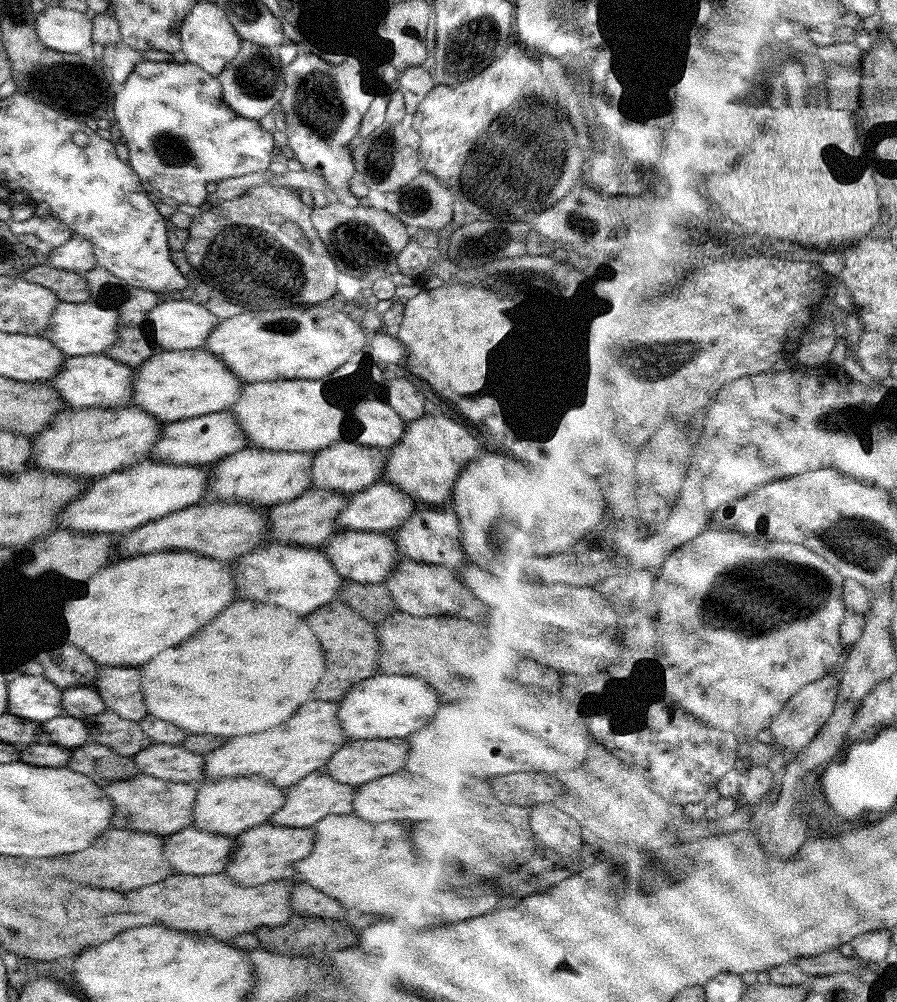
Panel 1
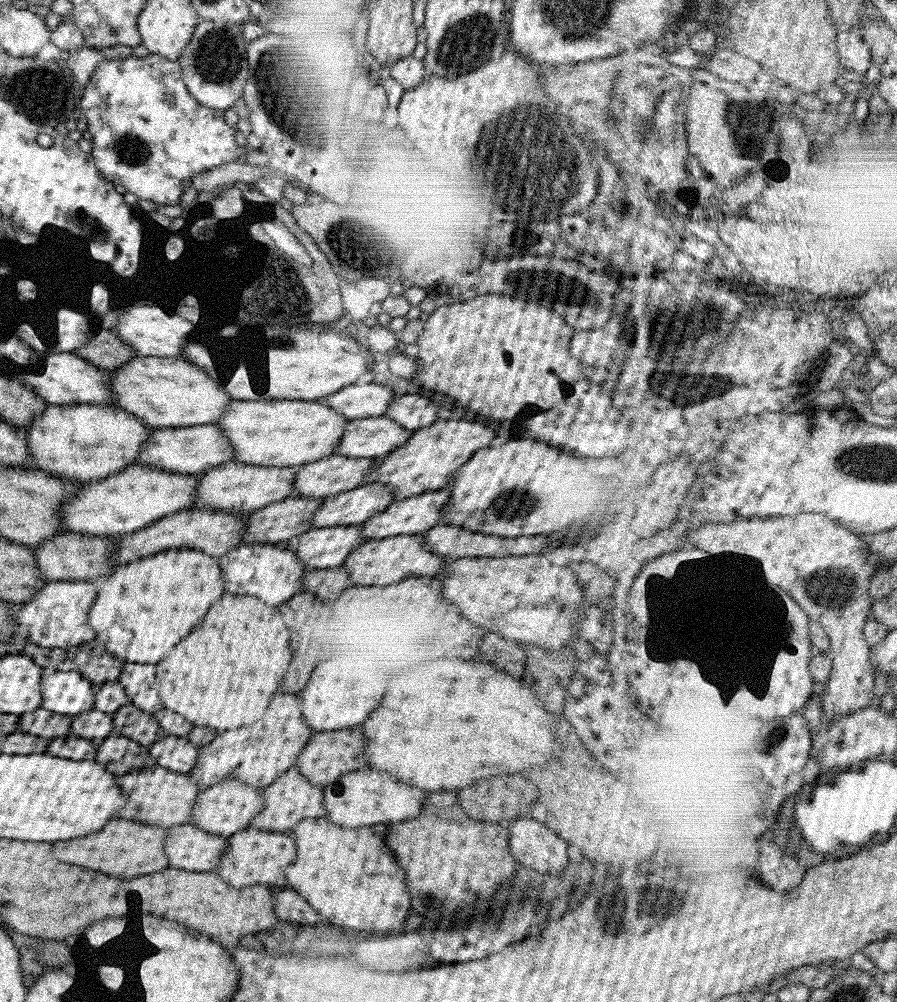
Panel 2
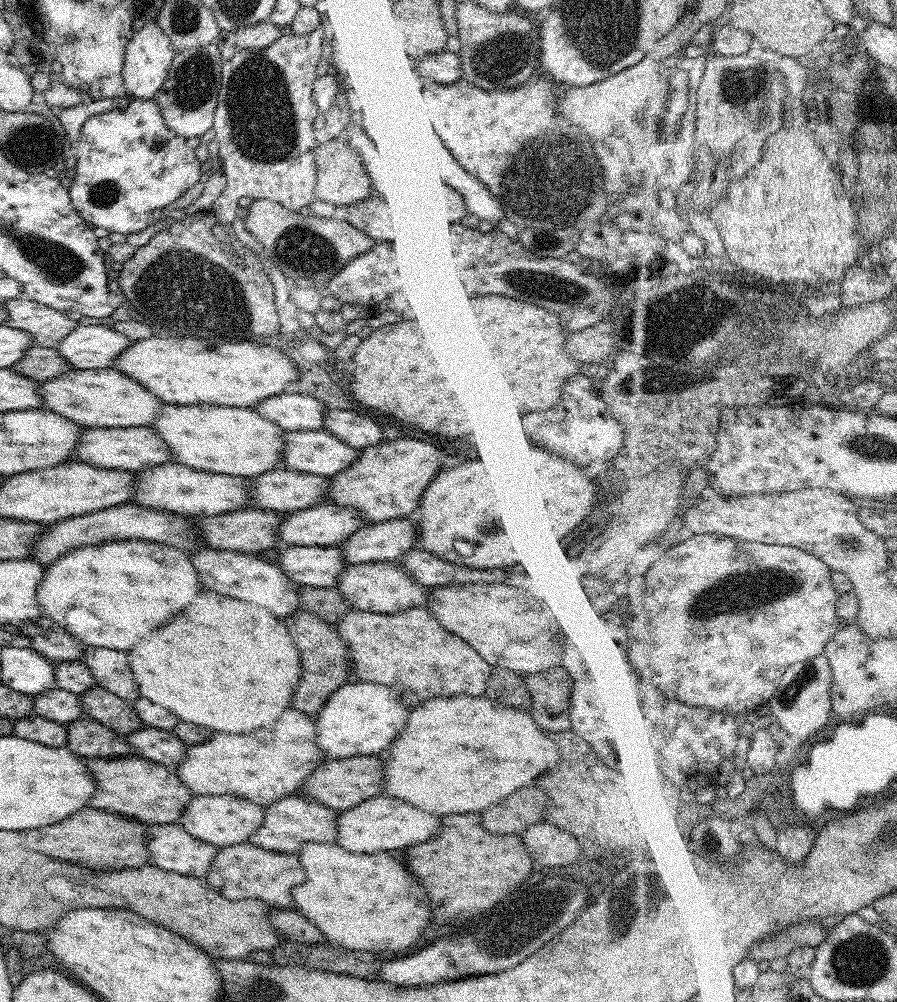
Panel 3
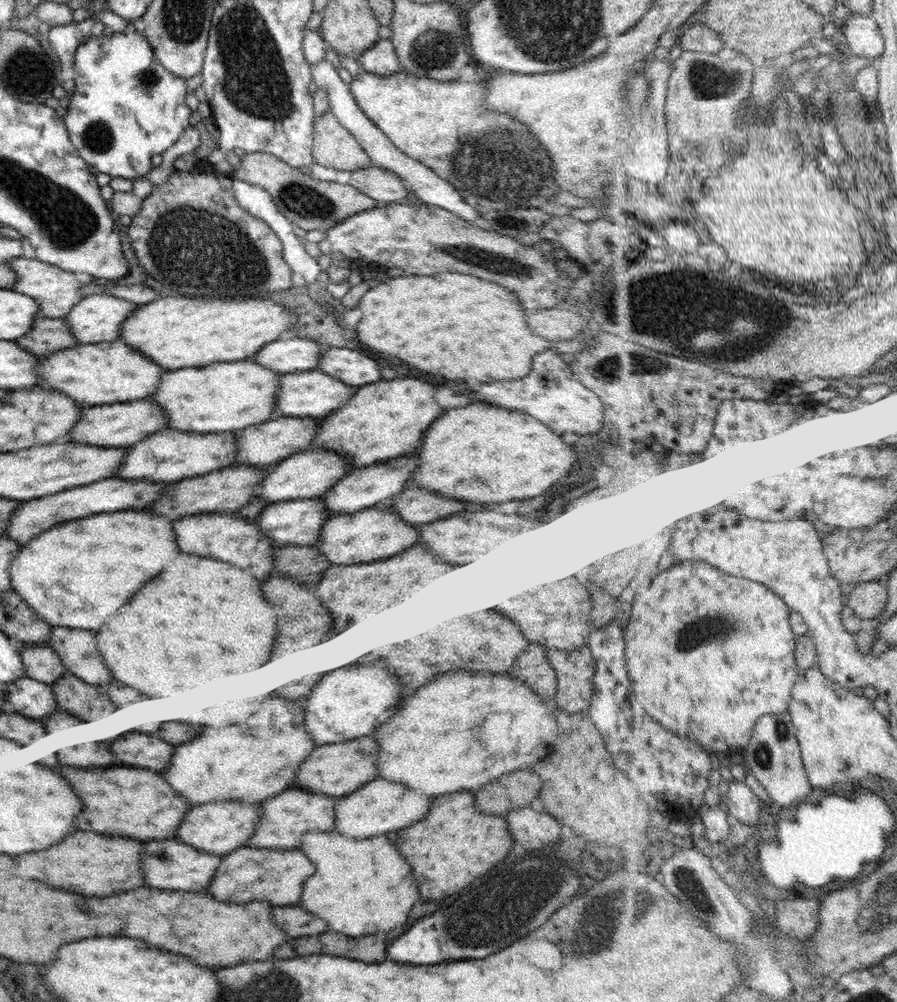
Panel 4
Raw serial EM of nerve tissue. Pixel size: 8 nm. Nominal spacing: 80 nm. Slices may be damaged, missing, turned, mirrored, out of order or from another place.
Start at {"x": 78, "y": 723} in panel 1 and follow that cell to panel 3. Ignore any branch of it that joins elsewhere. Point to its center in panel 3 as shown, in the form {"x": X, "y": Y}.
{"x": 56, "y": 706}

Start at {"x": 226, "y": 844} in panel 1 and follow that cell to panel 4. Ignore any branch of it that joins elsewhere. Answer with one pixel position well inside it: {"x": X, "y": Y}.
{"x": 171, "y": 866}

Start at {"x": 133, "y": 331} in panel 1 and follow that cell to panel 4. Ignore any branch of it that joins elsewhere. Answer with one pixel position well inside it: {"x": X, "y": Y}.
{"x": 49, "y": 336}

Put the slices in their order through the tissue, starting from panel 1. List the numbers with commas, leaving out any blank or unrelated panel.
1, 2, 3, 4

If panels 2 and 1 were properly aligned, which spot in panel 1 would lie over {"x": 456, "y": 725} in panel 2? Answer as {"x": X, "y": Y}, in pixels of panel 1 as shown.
{"x": 490, "y": 729}

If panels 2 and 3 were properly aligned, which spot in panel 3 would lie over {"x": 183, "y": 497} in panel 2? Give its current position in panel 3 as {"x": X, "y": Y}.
{"x": 139, "y": 492}

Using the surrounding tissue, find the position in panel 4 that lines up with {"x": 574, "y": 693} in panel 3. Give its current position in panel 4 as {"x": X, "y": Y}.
{"x": 600, "y": 683}

